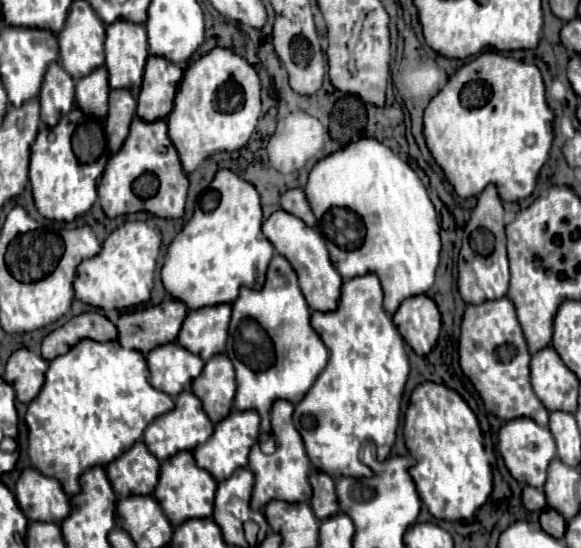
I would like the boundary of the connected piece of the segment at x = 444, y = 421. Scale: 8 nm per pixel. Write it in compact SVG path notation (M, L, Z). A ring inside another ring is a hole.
M425 381L425 383L417 385L411 393L409 407L405 413L403 433L407 433L405 447L409 449L409 453L415 459L415 465L409 469L409 473L417 485L417 493L419 493L421 501L427 505L429 513L437 519L449 519L449 521L471 519L473 513L487 501L487 497L493 489L493 475L491 475L491 465L489 465L485 449L483 449L483 437L481 437L477 416L469 409L469 405L449 387Z

